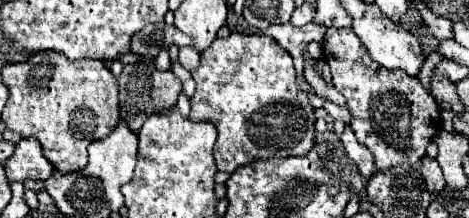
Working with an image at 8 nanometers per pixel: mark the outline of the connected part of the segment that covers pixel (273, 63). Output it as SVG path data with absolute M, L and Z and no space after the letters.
M230 33L224 39L214 39L212 47L200 51L200 65L192 71L192 77L196 81L196 91L190 99L190 119L206 119L216 125L218 139L214 145L214 159L218 171L234 173L238 167L254 163L256 159L306 155L314 147L314 107L308 99L308 91L304 91L296 81L296 71L290 53L282 49L274 39L266 35L260 37L238 33Z

